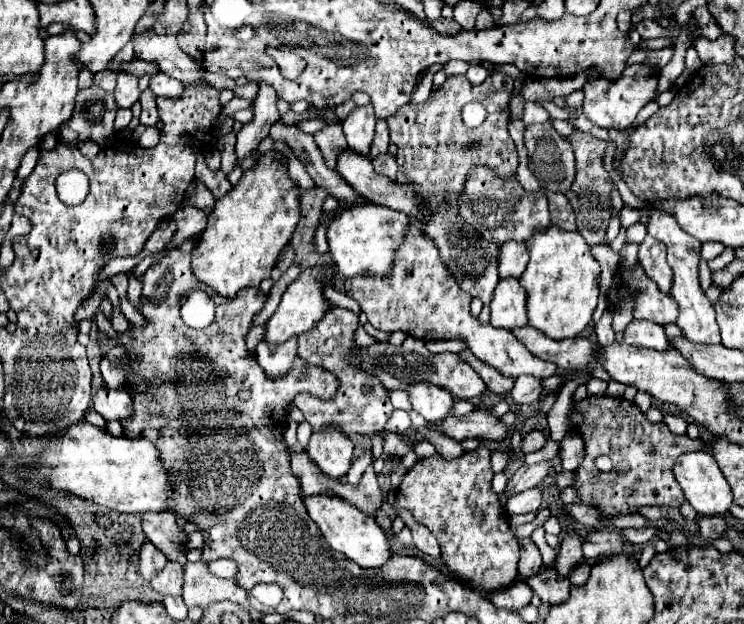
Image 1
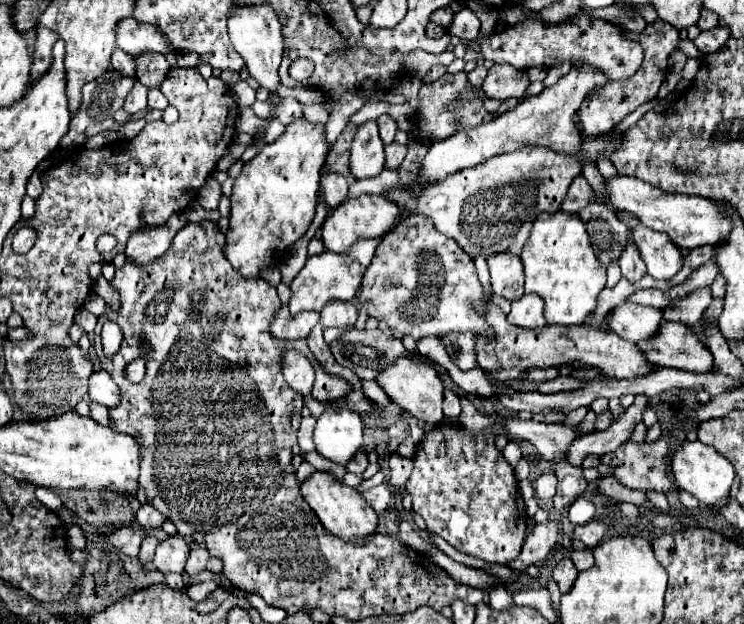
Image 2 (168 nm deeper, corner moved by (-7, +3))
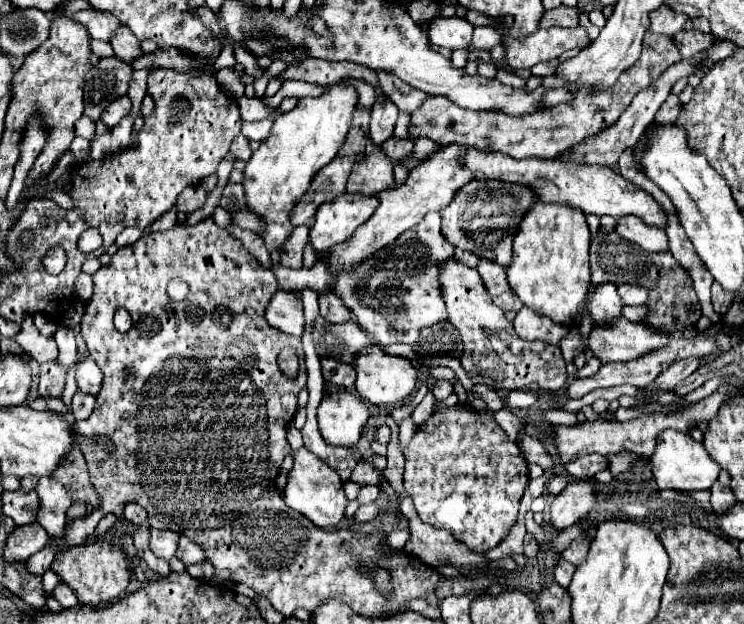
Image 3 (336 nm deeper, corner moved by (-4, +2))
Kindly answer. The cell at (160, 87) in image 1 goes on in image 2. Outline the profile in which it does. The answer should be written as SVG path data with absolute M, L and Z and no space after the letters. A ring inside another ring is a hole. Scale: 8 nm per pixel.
M143 52L143 56L135 56L135 76L147 88L159 88L169 70L165 56L159 52Z

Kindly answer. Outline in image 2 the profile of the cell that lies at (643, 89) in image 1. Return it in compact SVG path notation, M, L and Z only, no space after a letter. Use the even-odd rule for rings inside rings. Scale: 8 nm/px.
M655 20L655 22L647 24L645 30L639 34L639 44L643 46L645 58L643 58L641 68L635 72L635 76L631 76L627 80L608 81L605 86L595 88L591 92L591 96L583 102L583 108L579 110L579 124L581 124L579 134L583 138L609 132L615 124L619 124L637 106L641 106L643 102L649 102L657 96L659 86L667 72L669 52L673 52L679 46L679 32L673 30L669 24L663 24L663 20Z

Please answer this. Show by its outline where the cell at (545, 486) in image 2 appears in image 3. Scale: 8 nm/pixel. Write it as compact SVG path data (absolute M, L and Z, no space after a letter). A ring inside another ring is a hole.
M556 475L550 481L546 481L544 489L546 489L548 495L558 495L566 485L568 485L568 477L566 475Z

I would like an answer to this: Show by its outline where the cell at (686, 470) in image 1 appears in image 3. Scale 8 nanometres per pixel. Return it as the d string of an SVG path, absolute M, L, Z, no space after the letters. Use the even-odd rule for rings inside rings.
M666 429L660 435L656 451L650 457L650 469L660 489L678 489L678 491L708 491L718 481L720 465L708 455L702 443L694 441L688 433L676 433Z

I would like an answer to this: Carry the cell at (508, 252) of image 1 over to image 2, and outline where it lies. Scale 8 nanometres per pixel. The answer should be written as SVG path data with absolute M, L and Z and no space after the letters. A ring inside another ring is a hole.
M503 252L489 256L487 264L491 272L493 294L503 296L509 302L523 296L523 264L519 256Z

